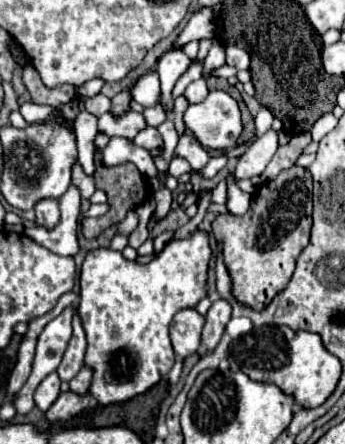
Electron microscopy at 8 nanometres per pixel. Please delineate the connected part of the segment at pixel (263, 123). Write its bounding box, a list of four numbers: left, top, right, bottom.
[255,108,273,136]

